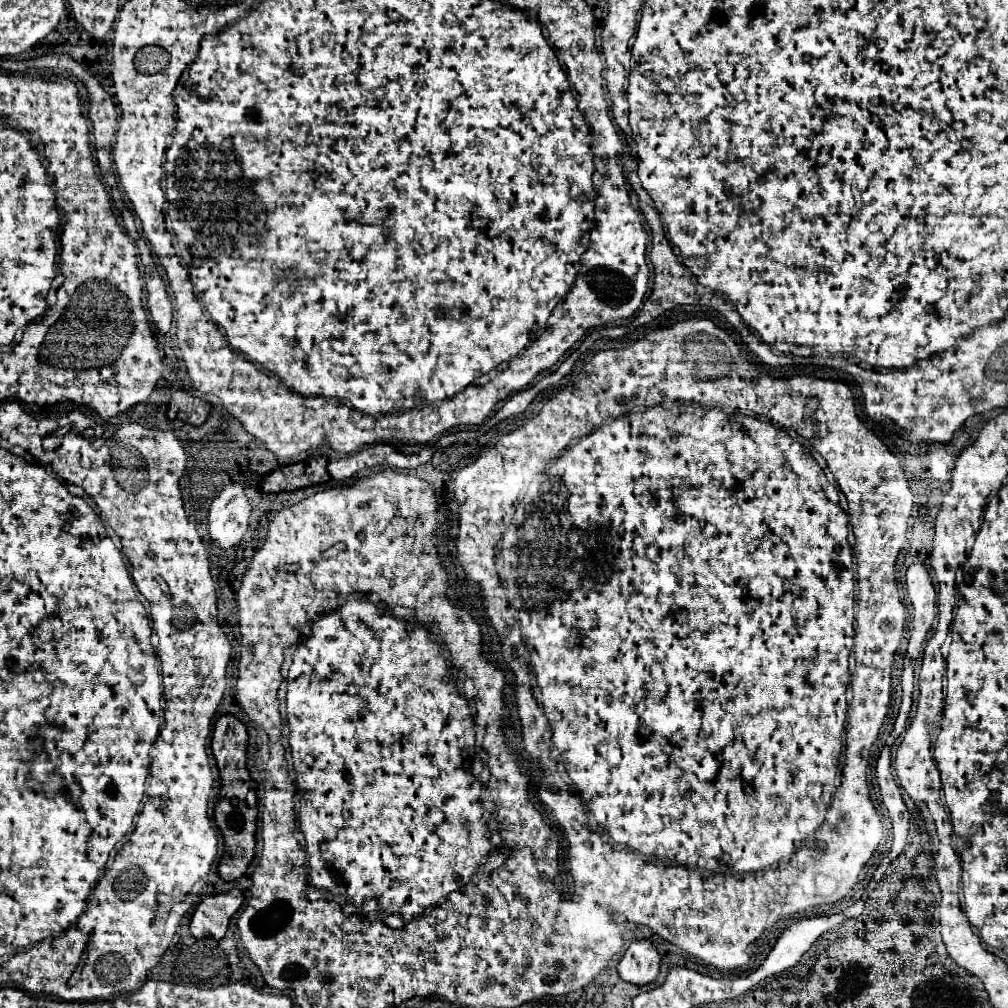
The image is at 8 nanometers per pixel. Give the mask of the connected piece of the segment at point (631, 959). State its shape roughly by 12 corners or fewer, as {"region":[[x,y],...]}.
{"region":[[635,940],[617,970],[625,982],[657,980],[661,956],[649,940]]}

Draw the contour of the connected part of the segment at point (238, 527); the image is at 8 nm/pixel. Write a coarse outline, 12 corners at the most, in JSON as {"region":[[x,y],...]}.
{"region":[[241,482],[209,508],[207,532],[223,550],[237,546],[251,506]]}

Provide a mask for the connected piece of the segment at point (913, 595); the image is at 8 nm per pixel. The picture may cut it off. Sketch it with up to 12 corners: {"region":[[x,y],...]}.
{"region":[[923,562],[907,570],[913,630],[907,656],[919,656],[935,622],[935,588]]}

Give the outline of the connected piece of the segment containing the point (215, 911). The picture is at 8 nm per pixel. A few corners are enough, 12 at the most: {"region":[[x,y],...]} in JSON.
{"region":[[243,894],[207,896],[191,916],[193,938],[221,940]]}

